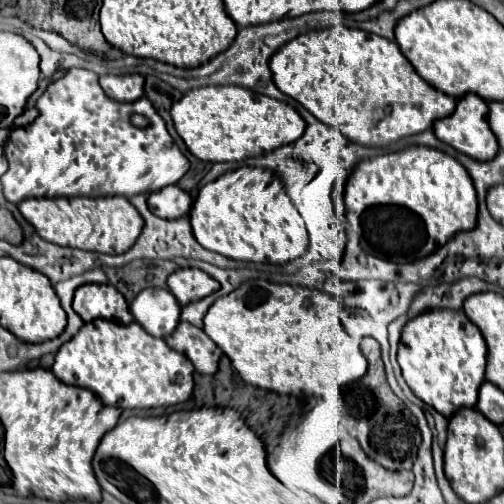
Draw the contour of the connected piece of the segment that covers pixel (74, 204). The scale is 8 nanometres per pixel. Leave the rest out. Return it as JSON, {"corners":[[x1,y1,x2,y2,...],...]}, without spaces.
{"corners":[[102,196,102,198,26,198,18,204,20,214,34,226,36,234,46,242,58,246,74,246,100,254,122,254,138,238,144,220,128,198]]}

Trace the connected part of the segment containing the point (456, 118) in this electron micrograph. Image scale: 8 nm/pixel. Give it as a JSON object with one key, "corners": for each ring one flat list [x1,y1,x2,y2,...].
{"corners":[[466,94,466,96,462,96,462,98,456,102,454,112,452,112,450,116,446,116,446,118,436,120,434,126,432,126,432,130,434,130,434,134,436,134,442,142,450,144,450,146,456,148,458,152,468,154,468,156,472,156,472,158,476,158,476,160,490,160,490,158,496,156,496,152,498,152,496,136,494,136,494,132,492,132,490,126,488,126,488,104,486,104,480,96,476,96,476,94]]}

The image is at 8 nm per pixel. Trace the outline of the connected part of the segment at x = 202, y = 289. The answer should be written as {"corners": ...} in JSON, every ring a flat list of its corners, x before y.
{"corners":[[180,268,168,276,168,288,176,296,180,306,186,306,220,290,220,284,198,268]]}

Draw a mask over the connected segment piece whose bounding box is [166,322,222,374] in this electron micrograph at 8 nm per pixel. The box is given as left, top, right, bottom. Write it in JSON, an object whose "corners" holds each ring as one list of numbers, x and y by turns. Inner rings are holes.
{"corners":[[180,322,176,332,172,332,166,342,176,352,188,356,200,374,214,374,218,370,222,350,206,336,202,328,196,328,190,322]]}

